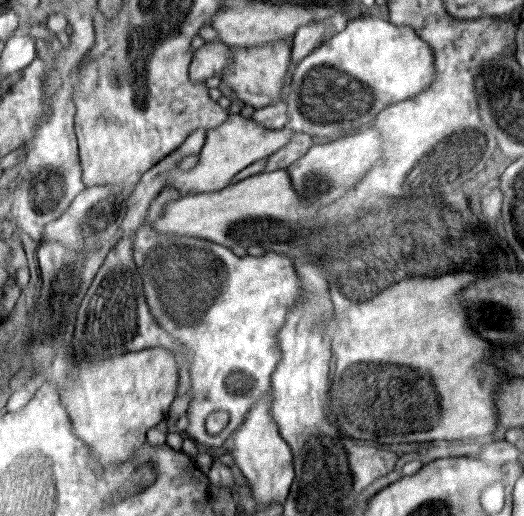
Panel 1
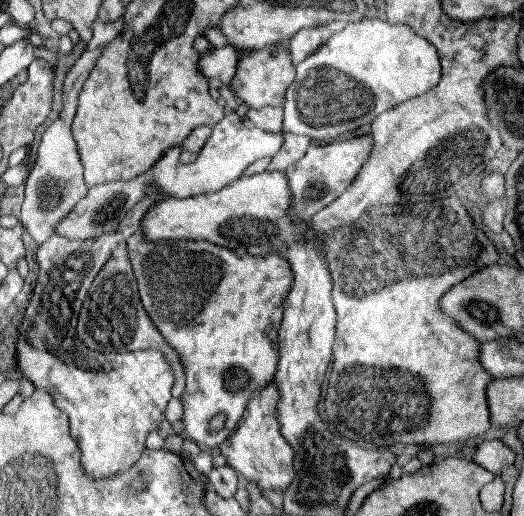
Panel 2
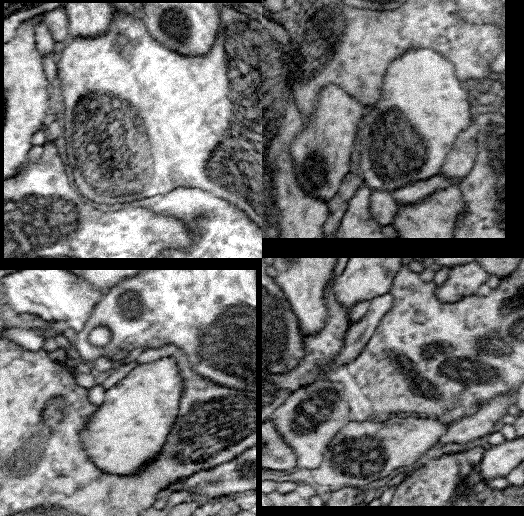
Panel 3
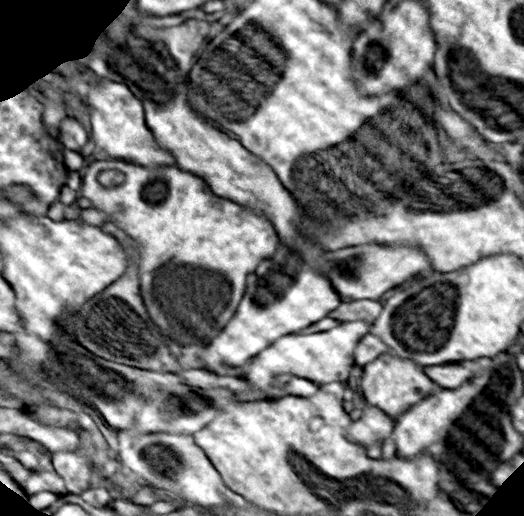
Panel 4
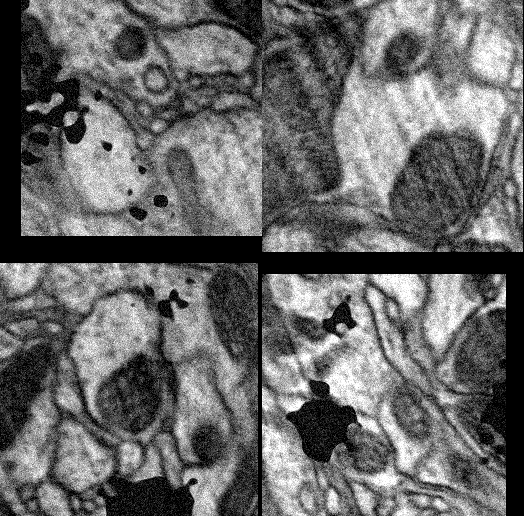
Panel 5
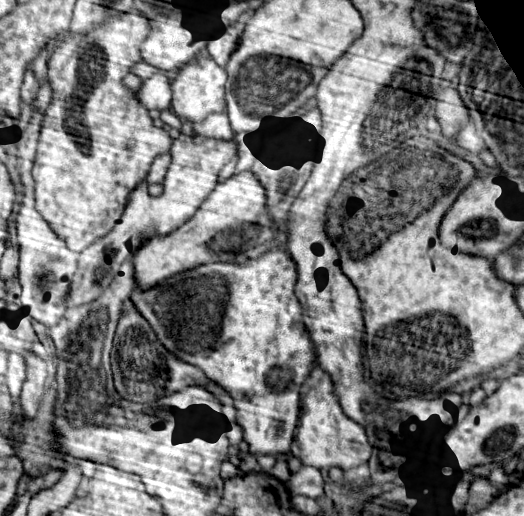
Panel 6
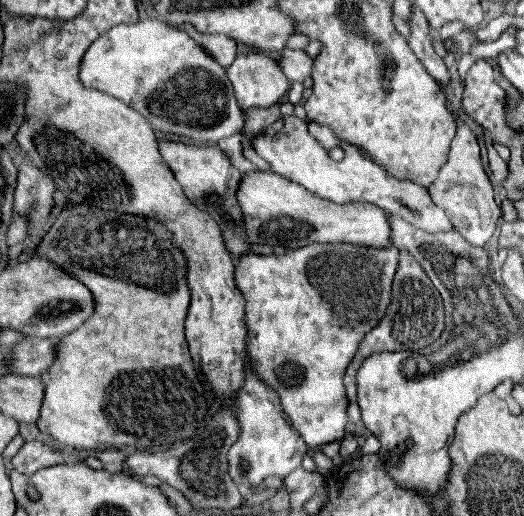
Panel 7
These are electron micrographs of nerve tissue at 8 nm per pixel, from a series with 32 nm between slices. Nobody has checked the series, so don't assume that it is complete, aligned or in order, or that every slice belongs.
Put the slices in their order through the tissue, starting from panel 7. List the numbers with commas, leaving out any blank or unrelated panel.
7, 6, 2, 4, 1, 5, 3

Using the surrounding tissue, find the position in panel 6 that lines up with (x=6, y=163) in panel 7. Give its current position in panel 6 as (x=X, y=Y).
(x=465, y=76)

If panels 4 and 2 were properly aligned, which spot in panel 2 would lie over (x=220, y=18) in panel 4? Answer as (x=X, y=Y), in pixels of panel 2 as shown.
(x=408, y=453)

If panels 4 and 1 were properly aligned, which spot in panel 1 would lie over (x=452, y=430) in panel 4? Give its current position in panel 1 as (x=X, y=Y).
(x=268, y=1)

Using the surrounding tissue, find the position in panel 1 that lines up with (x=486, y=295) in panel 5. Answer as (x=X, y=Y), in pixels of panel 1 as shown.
(x=235, y=247)

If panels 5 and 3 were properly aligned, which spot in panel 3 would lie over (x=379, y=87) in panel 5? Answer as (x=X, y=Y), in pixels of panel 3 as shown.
(x=190, y=72)

